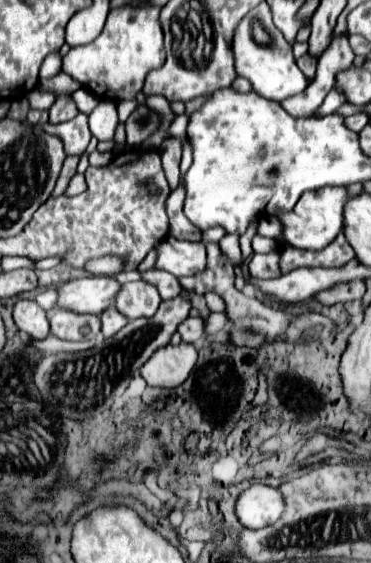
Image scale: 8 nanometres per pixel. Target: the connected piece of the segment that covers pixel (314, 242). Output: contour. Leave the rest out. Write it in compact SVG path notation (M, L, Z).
M326 187L318 191L306 191L298 205L290 213L278 213L278 221L282 225L282 237L276 241L280 245L290 245L294 249L318 251L334 241L334 237L342 231L342 207L348 199L344 187Z

